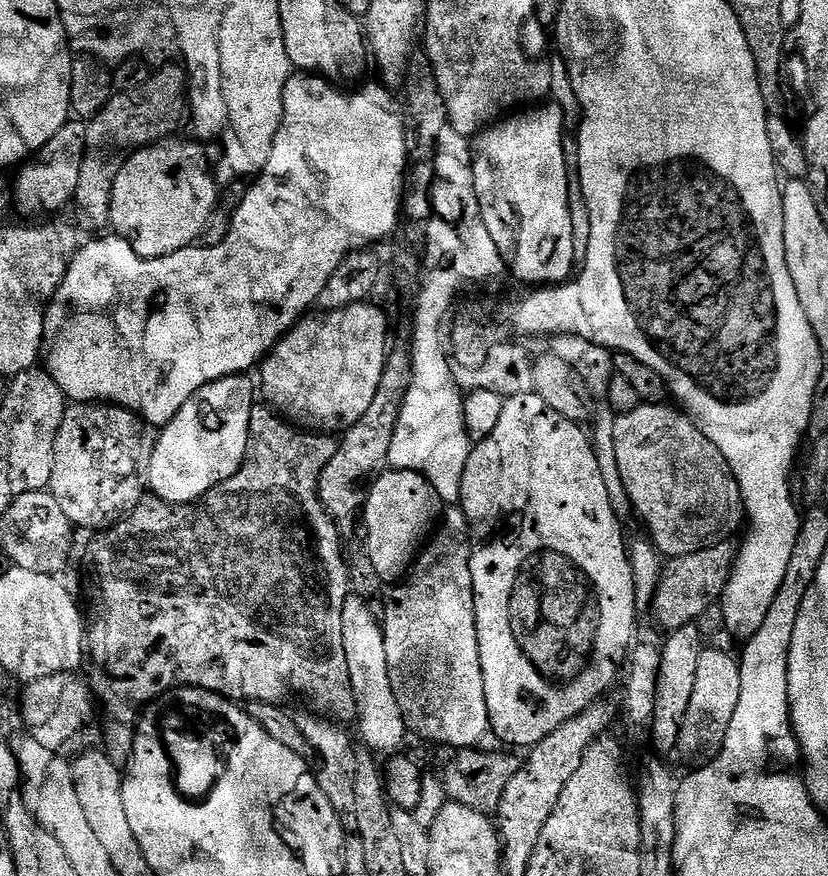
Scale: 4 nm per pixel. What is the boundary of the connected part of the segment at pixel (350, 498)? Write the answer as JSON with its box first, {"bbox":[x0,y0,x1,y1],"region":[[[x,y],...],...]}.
{"bbox":[320,347,412,533],"region":[[[393,347],[388,353],[388,361],[384,363],[382,382],[378,382],[378,390],[374,394],[374,402],[370,402],[370,410],[366,410],[366,414],[362,414],[362,418],[358,418],[358,422],[354,422],[354,426],[339,437],[334,458],[330,458],[330,462],[326,462],[322,470],[320,500],[328,515],[336,521],[341,533],[351,533],[357,527],[358,517],[368,498],[368,489],[388,464],[390,442],[394,438],[400,406],[404,402],[411,377],[412,357],[409,349]]]}

